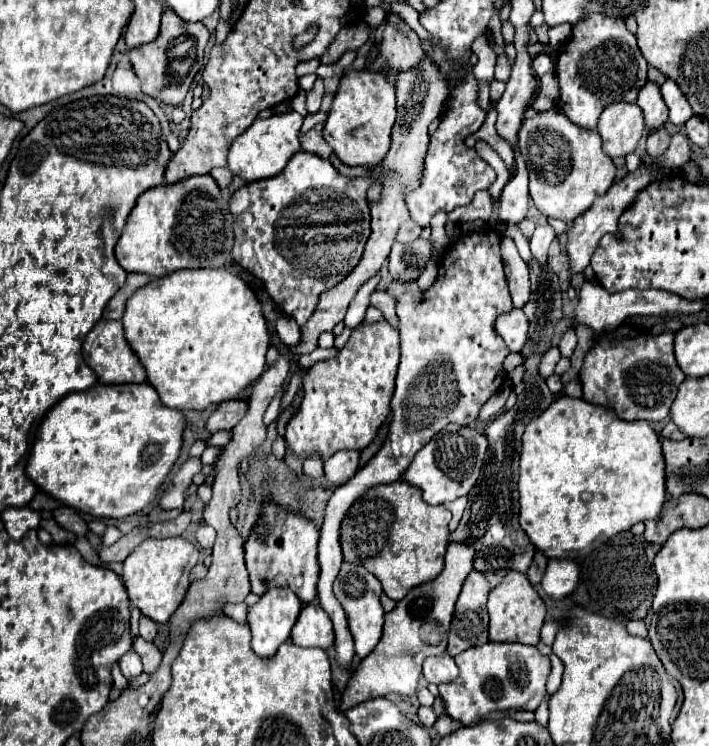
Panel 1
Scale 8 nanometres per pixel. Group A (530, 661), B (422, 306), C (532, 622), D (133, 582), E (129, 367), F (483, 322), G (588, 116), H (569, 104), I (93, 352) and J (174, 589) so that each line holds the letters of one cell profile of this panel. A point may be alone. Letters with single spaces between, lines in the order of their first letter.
A
B F
C
D J
E I
G H

